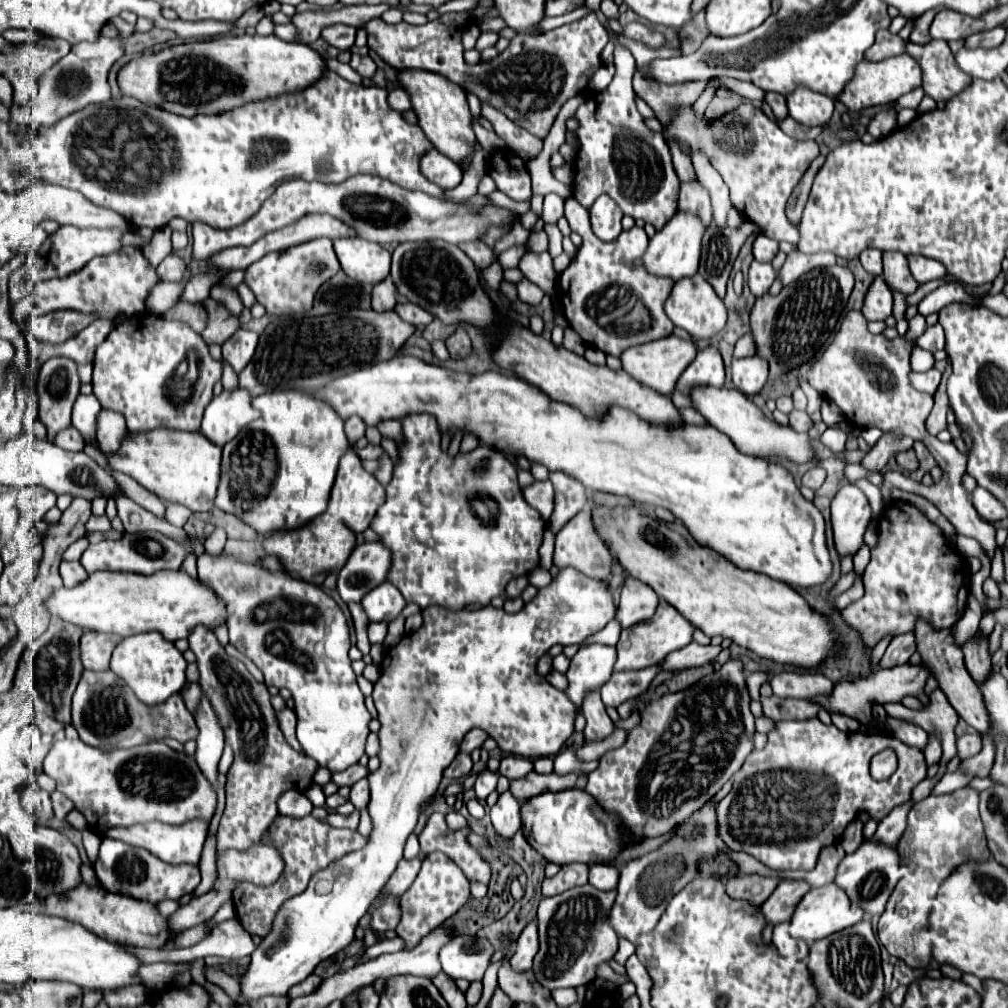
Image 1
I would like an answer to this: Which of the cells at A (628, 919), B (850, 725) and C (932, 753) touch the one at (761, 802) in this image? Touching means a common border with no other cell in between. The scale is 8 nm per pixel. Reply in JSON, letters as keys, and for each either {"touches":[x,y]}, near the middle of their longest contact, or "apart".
{"A":{"touches":[717,826]},"B":{"touches":[843,730]},"C":{"touches":[924,759]}}

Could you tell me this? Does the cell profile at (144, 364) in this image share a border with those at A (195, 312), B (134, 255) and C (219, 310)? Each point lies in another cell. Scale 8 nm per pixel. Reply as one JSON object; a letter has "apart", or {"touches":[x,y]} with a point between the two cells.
{"A":{"touches":[185,323]},"B":{"touches":[134,315]},"C":{"touches":[204,339]}}

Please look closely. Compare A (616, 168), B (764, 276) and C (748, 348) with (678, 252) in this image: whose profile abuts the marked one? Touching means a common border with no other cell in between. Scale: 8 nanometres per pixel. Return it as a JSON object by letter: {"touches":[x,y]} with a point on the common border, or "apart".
{"A":{"touches":[668,221]},"B":"apart","C":"apart"}

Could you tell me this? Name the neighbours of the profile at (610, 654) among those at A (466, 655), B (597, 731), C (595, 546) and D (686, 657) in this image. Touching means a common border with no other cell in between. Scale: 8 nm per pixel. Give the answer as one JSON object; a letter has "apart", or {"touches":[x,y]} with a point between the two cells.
{"A":{"touches":[570,700]},"B":{"touches":[587,694]},"C":"apart","D":"apart"}

